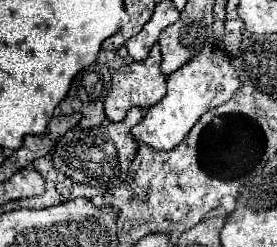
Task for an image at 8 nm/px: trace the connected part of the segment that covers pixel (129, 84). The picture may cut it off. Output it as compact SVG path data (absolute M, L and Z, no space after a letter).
M155 43L151 49L151 55L145 61L129 63L129 65L123 65L119 71L115 71L111 91L105 97L105 113L109 121L121 121L131 107L149 109L155 103L159 103L165 93L167 93L167 77L161 73L161 53L159 53L159 45Z

